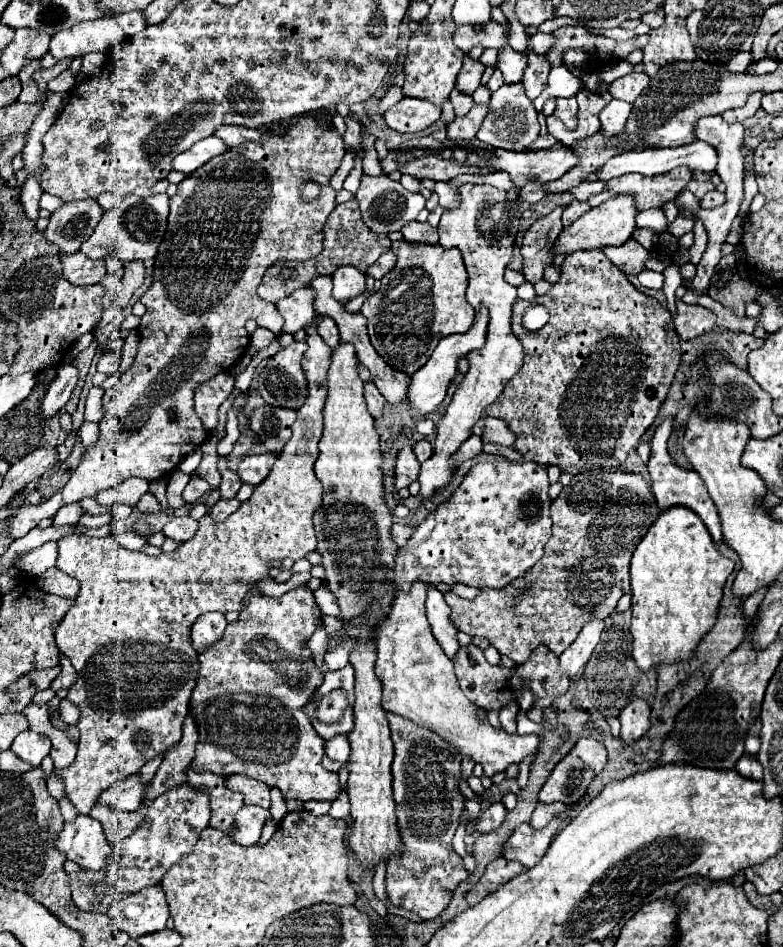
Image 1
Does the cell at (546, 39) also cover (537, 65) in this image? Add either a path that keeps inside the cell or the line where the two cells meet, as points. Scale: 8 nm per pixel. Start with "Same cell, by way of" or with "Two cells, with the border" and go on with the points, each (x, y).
Two cells, with the border (532, 34), (530, 42), (531, 48), (538, 55), (545, 56)

